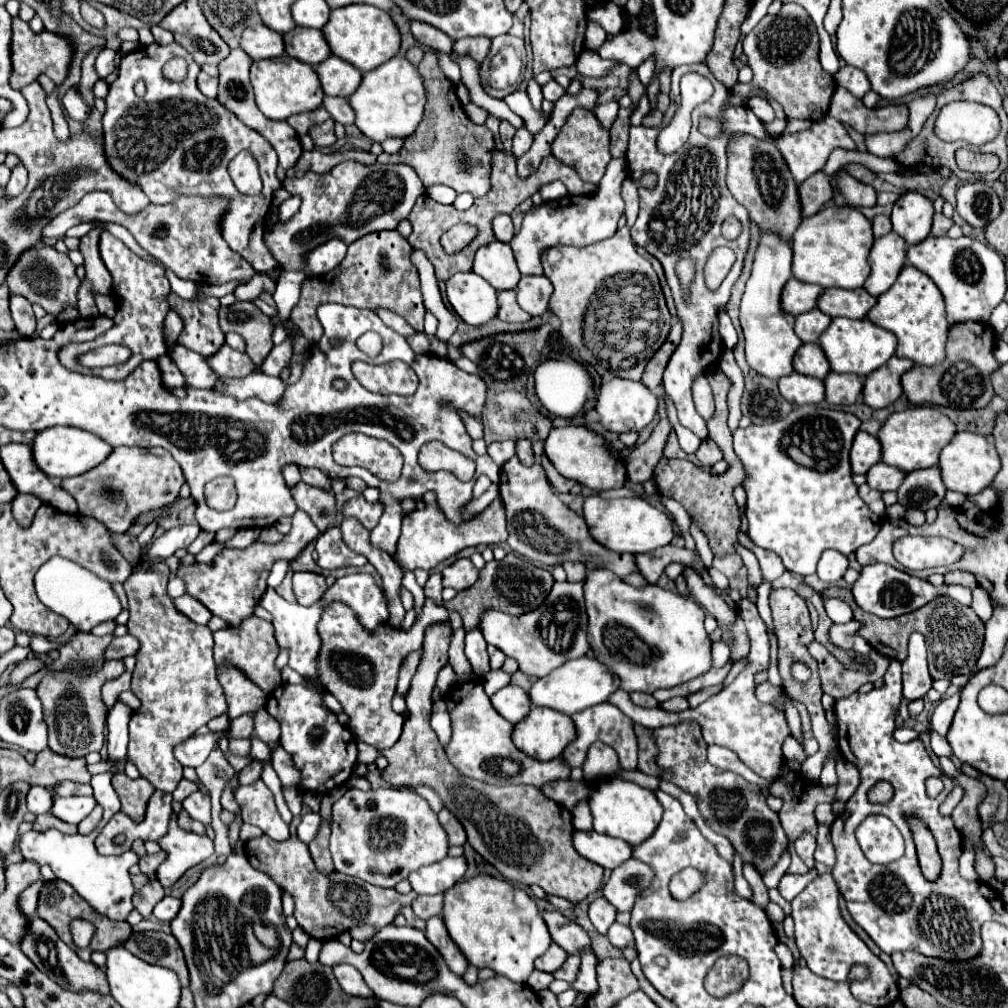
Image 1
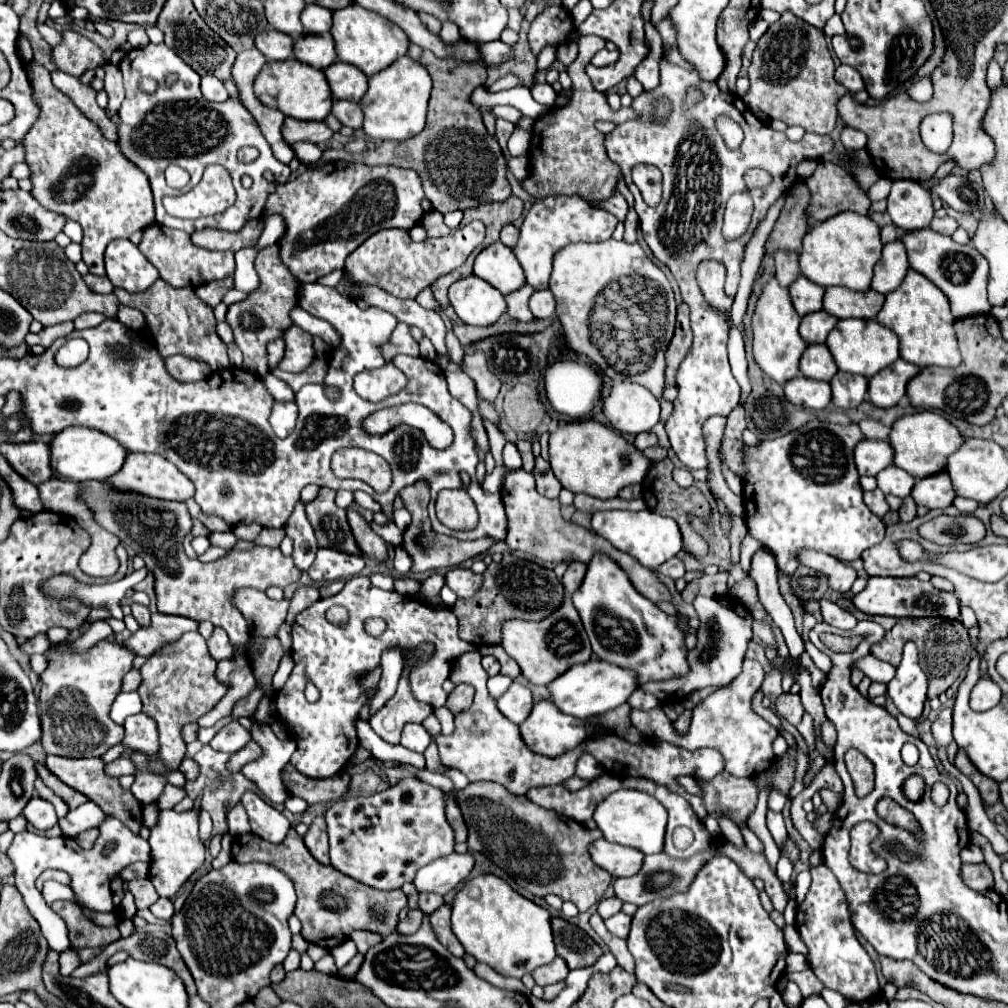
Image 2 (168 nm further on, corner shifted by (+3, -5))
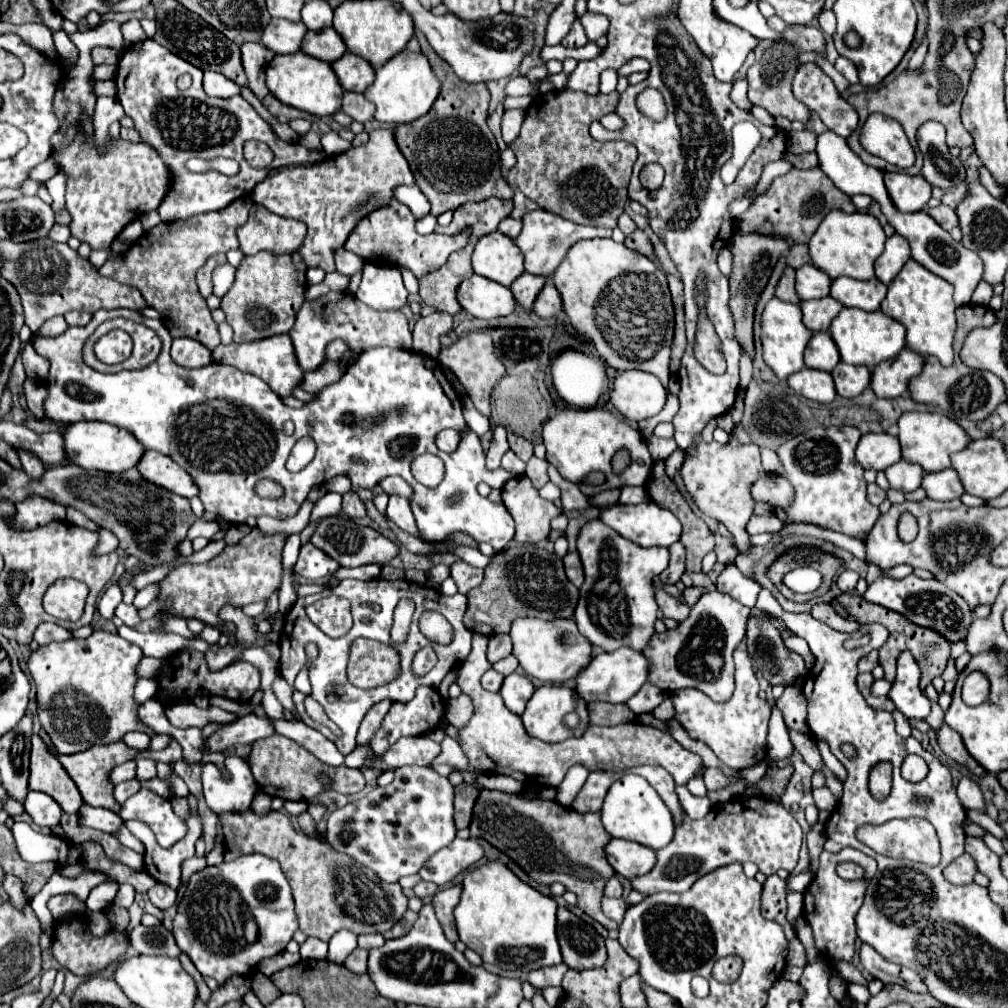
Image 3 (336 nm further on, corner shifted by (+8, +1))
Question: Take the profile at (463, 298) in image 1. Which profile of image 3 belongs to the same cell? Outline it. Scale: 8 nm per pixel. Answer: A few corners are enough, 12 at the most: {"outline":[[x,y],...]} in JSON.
{"outline":[[478,274],[456,290],[474,318],[508,316],[516,306],[506,286]]}

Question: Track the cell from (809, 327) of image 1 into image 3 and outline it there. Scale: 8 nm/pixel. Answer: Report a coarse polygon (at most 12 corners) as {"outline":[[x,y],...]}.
{"outline":[[830,296],[802,302],[808,330],[826,332],[842,310]]}

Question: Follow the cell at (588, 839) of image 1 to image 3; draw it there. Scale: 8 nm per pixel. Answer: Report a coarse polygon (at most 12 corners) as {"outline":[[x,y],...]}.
{"outline":[[620,838],[604,846],[610,866],[624,878],[650,872],[652,848]]}

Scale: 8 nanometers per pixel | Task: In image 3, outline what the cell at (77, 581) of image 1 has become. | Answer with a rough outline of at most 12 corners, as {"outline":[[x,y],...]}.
{"outline":[[121,602],[115,616],[131,628],[142,622],[133,604]]}

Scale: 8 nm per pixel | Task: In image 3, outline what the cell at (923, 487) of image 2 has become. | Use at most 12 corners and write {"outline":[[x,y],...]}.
{"outline":[[952,468],[924,474],[932,500],[960,498],[964,488]]}

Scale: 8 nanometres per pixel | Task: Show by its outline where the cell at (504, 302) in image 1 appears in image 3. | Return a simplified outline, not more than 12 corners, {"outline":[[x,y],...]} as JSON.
{"outline":[[524,274],[510,286],[514,300],[532,310],[546,278]]}

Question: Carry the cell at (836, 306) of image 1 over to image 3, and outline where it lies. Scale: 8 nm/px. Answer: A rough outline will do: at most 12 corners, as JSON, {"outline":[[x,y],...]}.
{"outline":[[836,278],[830,296],[874,312],[886,296],[880,280]]}

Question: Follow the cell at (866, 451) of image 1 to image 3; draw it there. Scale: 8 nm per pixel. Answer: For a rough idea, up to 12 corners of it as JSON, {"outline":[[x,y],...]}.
{"outline":[[886,432],[864,434],[856,446],[862,468],[898,462],[900,444]]}

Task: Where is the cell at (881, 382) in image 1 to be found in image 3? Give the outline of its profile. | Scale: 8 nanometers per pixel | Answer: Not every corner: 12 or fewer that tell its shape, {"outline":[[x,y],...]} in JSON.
{"outline":[[908,348],[872,370],[878,398],[906,392],[924,358]]}

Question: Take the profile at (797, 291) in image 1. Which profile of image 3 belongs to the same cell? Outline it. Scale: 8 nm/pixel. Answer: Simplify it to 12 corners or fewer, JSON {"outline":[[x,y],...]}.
{"outline":[[814,264],[796,270],[802,302],[828,296],[832,280]]}

